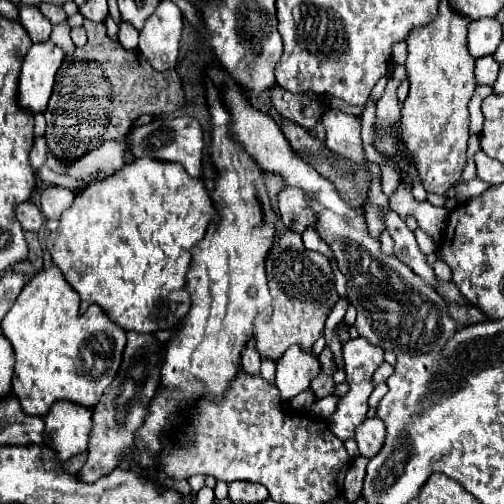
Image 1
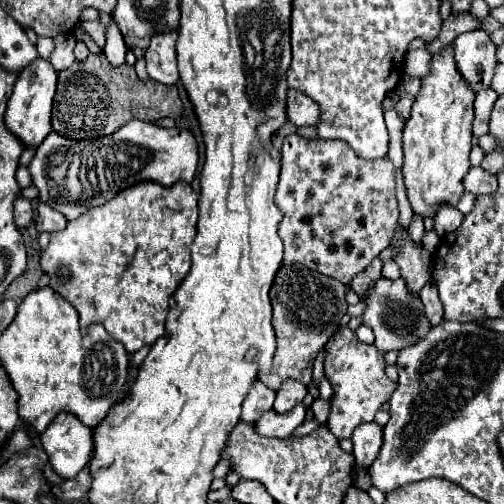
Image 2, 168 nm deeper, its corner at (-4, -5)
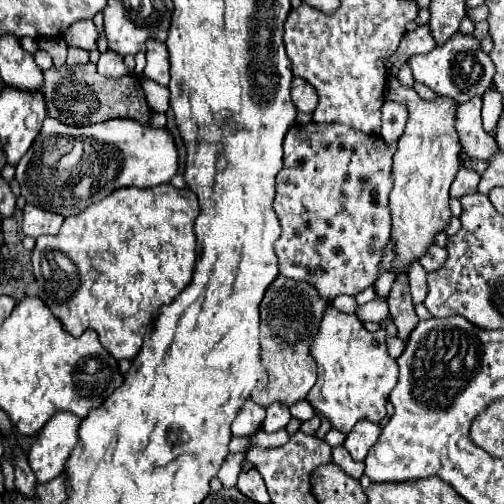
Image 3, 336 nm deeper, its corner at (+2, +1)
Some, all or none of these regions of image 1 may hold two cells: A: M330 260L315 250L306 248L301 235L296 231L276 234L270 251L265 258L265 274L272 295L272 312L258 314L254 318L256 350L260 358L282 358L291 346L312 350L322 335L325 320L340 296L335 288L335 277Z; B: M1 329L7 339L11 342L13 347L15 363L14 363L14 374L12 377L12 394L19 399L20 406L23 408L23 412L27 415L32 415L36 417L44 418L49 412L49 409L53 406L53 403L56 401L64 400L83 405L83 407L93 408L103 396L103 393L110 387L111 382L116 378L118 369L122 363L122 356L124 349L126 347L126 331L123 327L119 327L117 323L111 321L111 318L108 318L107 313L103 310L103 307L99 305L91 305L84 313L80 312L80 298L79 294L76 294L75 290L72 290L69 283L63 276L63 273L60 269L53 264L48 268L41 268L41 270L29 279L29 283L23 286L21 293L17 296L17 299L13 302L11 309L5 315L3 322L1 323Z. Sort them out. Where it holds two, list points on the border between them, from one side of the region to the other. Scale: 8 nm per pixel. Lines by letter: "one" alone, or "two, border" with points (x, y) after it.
A: one
B: one

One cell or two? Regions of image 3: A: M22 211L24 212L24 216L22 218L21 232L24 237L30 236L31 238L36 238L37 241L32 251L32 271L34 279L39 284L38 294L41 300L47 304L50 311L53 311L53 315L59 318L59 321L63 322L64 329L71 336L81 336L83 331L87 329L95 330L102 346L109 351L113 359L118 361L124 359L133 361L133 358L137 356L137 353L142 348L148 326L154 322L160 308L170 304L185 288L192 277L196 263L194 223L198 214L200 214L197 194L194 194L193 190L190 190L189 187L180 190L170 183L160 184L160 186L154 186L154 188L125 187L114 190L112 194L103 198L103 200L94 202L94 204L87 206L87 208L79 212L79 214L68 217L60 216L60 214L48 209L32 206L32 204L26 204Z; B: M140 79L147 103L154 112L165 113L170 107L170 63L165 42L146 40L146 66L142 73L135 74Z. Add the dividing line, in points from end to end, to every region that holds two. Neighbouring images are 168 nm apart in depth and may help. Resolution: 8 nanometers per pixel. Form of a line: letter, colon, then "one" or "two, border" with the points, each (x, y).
A: two, border (64, 217), (56, 233), (42, 234), (36, 239)
B: two, border (142, 73), (155, 81), (167, 87)

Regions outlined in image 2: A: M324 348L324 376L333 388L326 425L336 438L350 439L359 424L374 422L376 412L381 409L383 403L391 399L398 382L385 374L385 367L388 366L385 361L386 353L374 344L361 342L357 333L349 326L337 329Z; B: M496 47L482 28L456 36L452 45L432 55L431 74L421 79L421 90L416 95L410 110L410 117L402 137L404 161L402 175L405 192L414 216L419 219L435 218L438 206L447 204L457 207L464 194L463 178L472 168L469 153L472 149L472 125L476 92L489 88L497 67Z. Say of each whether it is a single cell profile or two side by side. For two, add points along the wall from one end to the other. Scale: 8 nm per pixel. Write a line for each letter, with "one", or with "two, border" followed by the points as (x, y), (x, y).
A: one
B: two, border (452, 44), (454, 66), (458, 74), (475, 93)

